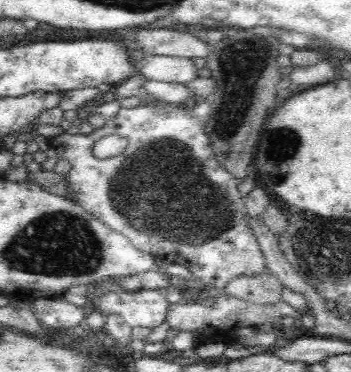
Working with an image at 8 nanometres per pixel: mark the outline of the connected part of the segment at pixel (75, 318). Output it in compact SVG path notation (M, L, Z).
M40 298L31 301L29 305L34 317L51 329L76 328L85 322L83 309L70 305L60 298Z

